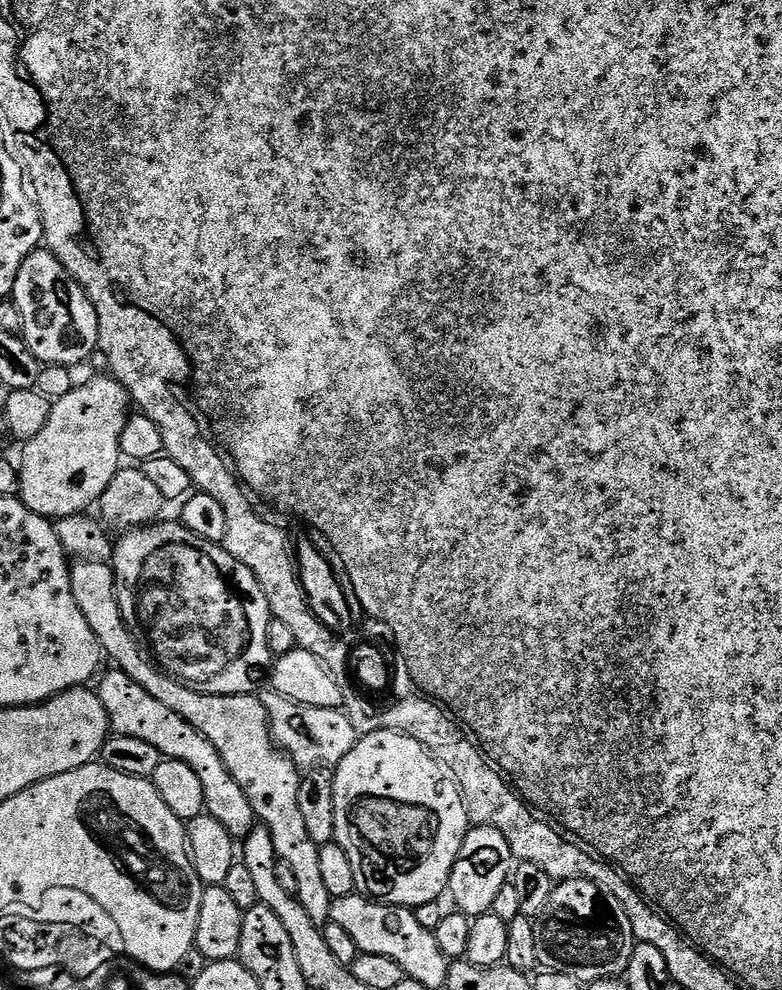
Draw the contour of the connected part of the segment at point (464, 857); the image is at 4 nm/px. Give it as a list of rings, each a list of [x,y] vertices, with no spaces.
[[[487,826],[469,827],[462,842],[462,850],[452,867],[452,877],[448,879],[447,891],[452,892],[452,900],[457,909],[469,918],[482,916],[492,911],[498,890],[509,883],[514,871],[514,857],[506,838],[498,830]]]

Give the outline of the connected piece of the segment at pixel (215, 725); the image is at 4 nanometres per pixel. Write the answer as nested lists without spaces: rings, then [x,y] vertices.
[[[79,560],[71,565],[70,590],[74,590],[74,602],[78,602],[78,610],[82,610],[82,618],[86,618],[90,630],[94,630],[94,638],[98,638],[101,653],[113,660],[115,667],[124,672],[146,694],[158,698],[162,706],[174,710],[178,718],[190,722],[194,730],[198,730],[218,750],[226,770],[242,786],[246,798],[250,798],[250,806],[254,810],[257,821],[270,830],[274,838],[274,850],[277,857],[290,870],[294,870],[294,878],[298,878],[298,894],[296,899],[302,902],[302,910],[314,918],[318,925],[329,923],[332,914],[332,895],[326,890],[318,862],[319,847],[310,838],[306,830],[306,821],[298,810],[298,786],[301,773],[285,753],[276,747],[272,731],[268,729],[268,715],[262,702],[252,694],[247,696],[211,696],[202,694],[179,684],[168,676],[155,663],[150,662],[142,647],[141,641],[133,636],[122,618],[122,610],[116,597],[116,574],[111,563],[103,560]]]

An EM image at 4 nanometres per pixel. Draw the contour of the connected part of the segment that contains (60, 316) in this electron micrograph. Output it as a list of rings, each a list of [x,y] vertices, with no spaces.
[[[47,250],[32,252],[22,262],[18,278],[10,299],[22,314],[22,335],[30,354],[40,360],[41,365],[57,364],[72,368],[88,360],[97,351],[98,314],[85,294],[84,288],[58,262],[54,253]]]

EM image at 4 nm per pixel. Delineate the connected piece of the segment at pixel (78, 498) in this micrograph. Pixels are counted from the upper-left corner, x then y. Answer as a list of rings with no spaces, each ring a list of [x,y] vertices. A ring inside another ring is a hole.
[[[108,374],[103,375],[96,376],[85,384],[77,383],[70,390],[70,394],[55,401],[50,410],[50,418],[46,418],[46,426],[42,426],[42,431],[23,445],[24,453],[21,454],[20,460],[18,459],[18,496],[34,514],[59,518],[87,513],[91,509],[88,507],[91,504],[93,507],[99,501],[106,486],[110,486],[110,482],[122,467],[120,439],[130,415],[130,397],[119,380]]]

